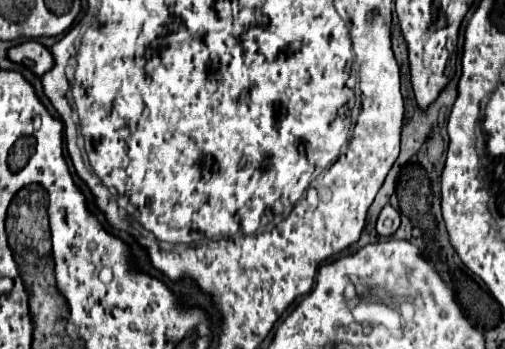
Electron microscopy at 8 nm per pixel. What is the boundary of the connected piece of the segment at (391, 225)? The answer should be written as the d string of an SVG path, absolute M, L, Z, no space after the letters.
M386 205L382 211L380 211L380 217L378 217L378 223L376 223L376 231L378 235L382 237L390 237L396 233L400 225L400 215L398 211L392 207L392 205Z

